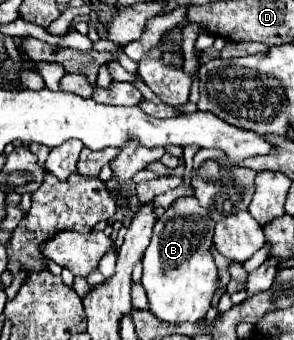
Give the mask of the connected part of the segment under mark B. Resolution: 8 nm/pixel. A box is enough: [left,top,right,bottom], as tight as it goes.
[142,198,218,324]

